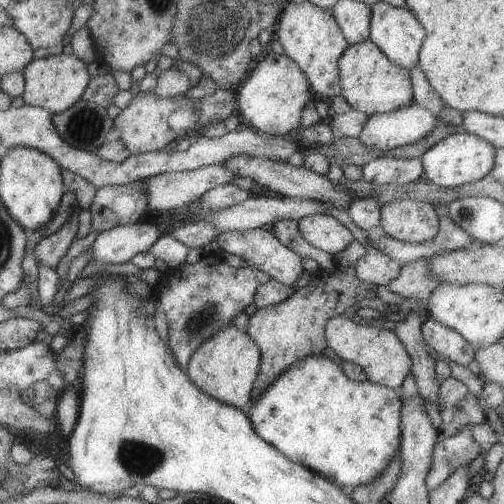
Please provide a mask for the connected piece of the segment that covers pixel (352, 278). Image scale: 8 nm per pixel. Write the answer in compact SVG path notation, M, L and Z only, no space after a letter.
M354 266L345 270L337 267L330 274L321 270L317 282L294 289L289 298L260 309L248 316L246 328L260 352L260 365L253 381L251 391L253 402L289 365L299 364L306 356L316 355L326 346L324 328L326 322L337 315L351 318L353 314L374 314L382 311L382 299L377 296L375 284L367 283L356 277Z

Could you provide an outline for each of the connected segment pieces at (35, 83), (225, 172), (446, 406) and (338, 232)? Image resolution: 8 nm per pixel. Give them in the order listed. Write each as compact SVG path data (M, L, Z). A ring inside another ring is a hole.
M49 55L38 59L31 59L24 66L24 91L21 98L25 105L41 107L48 110L52 115L62 113L83 94L90 79L87 65L75 55Z
M221 164L152 176L144 182L147 210L176 212L209 189L229 183L233 177L237 176Z
M452 376L439 381L436 402L442 420L438 430L440 437L453 436L464 425L487 422L478 398Z
M307 215L297 222L301 236L328 255L334 256L353 241L351 232L331 215Z

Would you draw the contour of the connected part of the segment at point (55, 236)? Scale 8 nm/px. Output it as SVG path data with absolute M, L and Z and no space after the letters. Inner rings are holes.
M78 204L72 208L68 219L63 226L59 227L53 234L42 238L34 246L34 255L37 264L42 264L52 269L58 260L62 258L69 248L69 244L75 239L77 232L77 214L81 210Z

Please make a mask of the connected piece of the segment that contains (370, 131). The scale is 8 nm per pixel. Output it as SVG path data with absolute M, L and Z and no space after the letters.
M411 105L390 113L371 115L357 138L369 148L389 152L406 144L413 144L432 132L436 117L425 107Z

